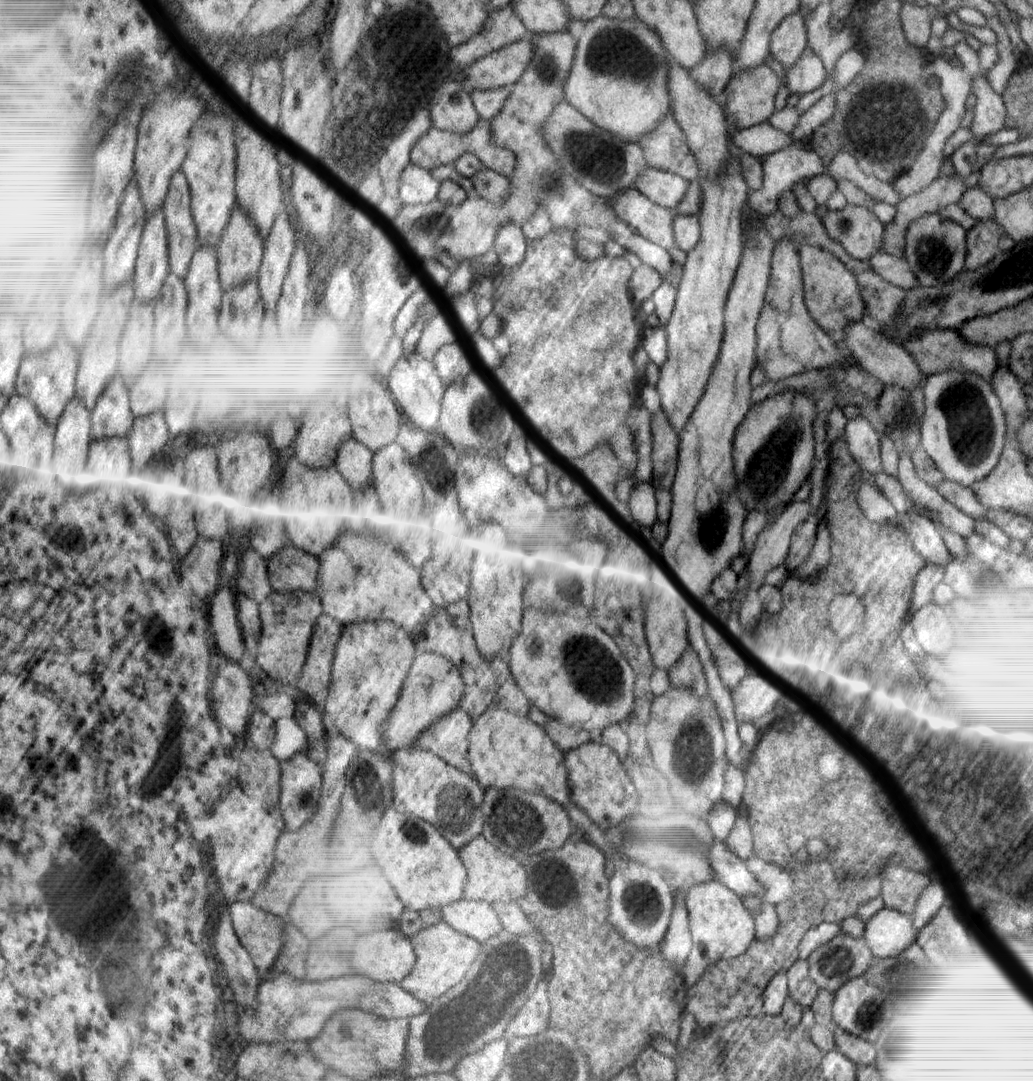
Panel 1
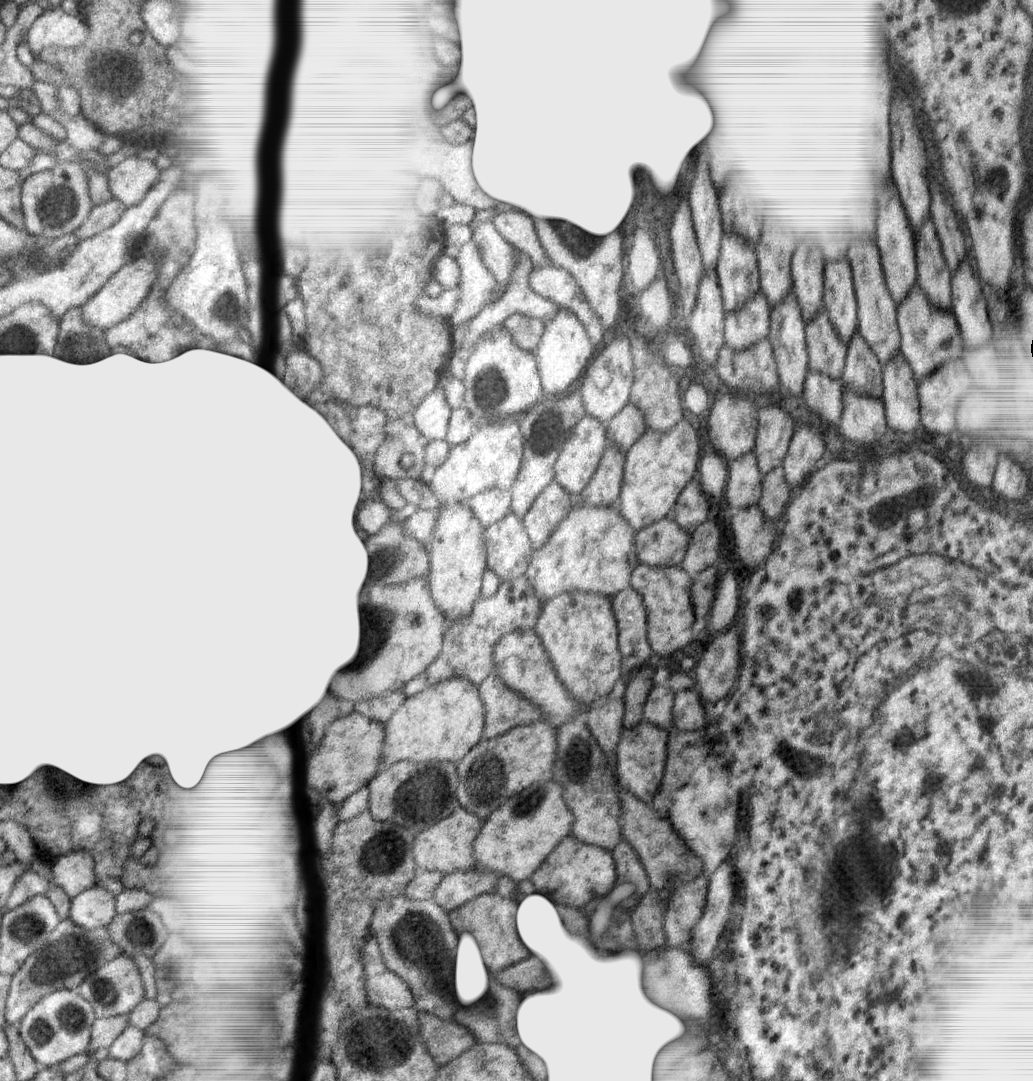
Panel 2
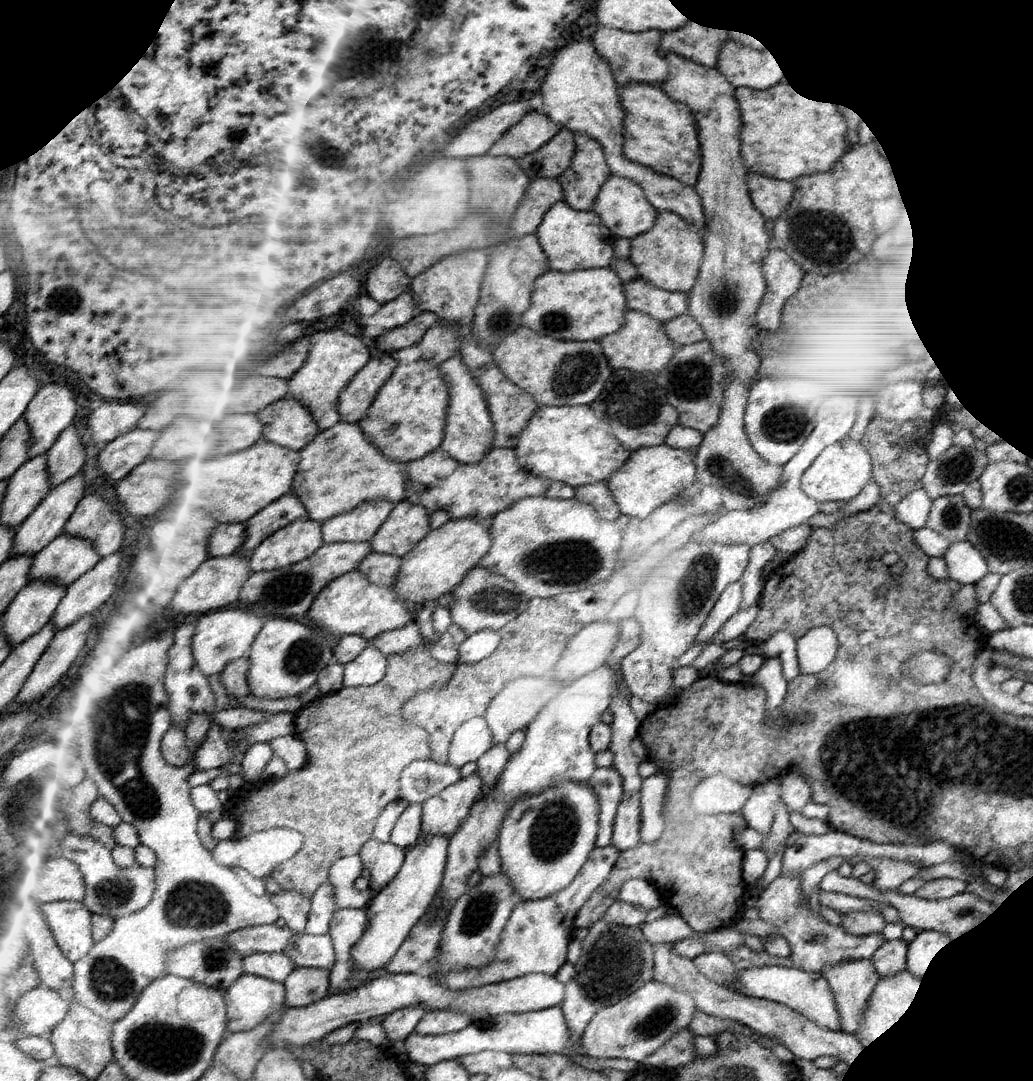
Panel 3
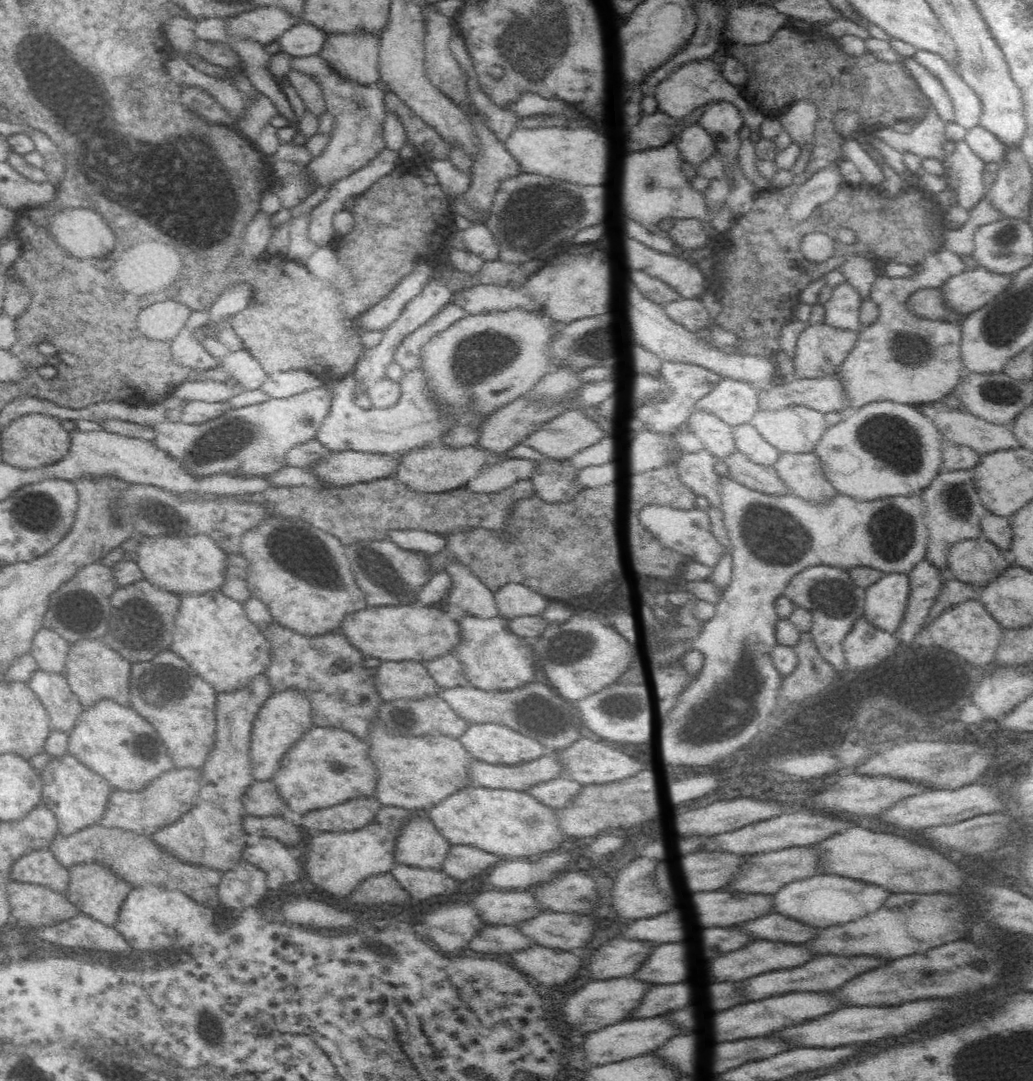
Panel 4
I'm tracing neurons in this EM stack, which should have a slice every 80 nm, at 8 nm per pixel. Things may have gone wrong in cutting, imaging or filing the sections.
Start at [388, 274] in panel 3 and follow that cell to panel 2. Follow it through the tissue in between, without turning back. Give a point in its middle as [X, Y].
[689, 707]

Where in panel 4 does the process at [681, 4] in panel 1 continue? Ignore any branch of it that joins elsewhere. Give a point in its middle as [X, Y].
[958, 428]

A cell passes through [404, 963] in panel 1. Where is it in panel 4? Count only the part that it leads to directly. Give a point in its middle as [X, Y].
[9, 789]

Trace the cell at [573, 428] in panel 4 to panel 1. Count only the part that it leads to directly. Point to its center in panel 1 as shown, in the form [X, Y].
[664, 440]

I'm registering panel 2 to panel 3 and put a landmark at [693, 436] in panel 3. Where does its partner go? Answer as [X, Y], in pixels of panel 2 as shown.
[348, 813]

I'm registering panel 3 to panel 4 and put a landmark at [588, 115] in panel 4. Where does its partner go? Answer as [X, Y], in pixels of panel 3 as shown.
[643, 1067]

